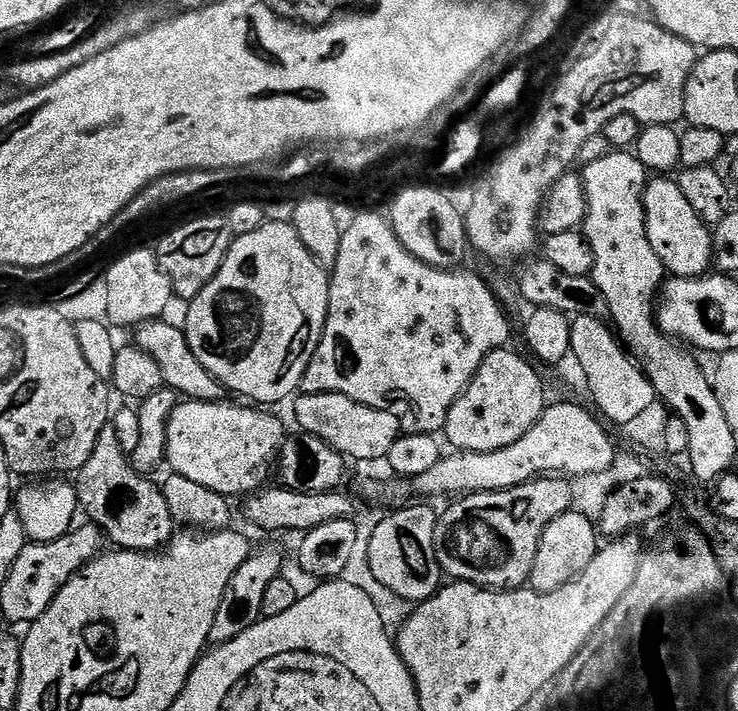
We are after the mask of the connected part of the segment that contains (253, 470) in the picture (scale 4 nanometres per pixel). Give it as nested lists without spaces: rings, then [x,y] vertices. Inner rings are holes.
[[[189,399],[177,403],[168,423],[166,464],[173,473],[181,475],[182,478],[188,478],[208,490],[216,491],[218,495],[227,498],[233,498],[233,496],[244,498],[251,493],[261,491],[269,483],[268,472],[270,476],[276,458],[284,446],[286,433],[284,433],[283,422],[278,417],[271,416],[268,413],[271,411],[261,410],[256,406],[243,408],[240,404],[228,403],[224,400],[202,402]]]

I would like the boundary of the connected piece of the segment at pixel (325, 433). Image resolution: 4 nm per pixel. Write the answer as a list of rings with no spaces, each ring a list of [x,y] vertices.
[[[323,392],[322,394],[297,395],[296,424],[301,433],[322,438],[334,451],[349,461],[380,460],[388,455],[390,446],[401,436],[400,423],[394,414],[386,414],[386,410],[374,410],[370,406],[362,406],[342,394]]]

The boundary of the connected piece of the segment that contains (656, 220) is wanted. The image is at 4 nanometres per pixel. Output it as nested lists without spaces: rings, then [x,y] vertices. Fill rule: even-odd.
[[[649,179],[648,187],[644,190],[644,213],[650,246],[654,246],[654,254],[658,254],[672,276],[702,276],[709,271],[713,263],[712,232],[709,225],[698,218],[698,214],[694,214],[675,179]]]

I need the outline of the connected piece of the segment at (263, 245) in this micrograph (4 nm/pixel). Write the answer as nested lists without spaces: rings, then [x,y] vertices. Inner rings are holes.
[[[265,222],[258,229],[235,237],[218,274],[187,305],[188,317],[182,327],[194,358],[229,393],[249,396],[249,401],[257,405],[272,406],[268,404],[291,397],[299,389],[324,333],[329,279],[329,273],[303,244],[292,222]]]

